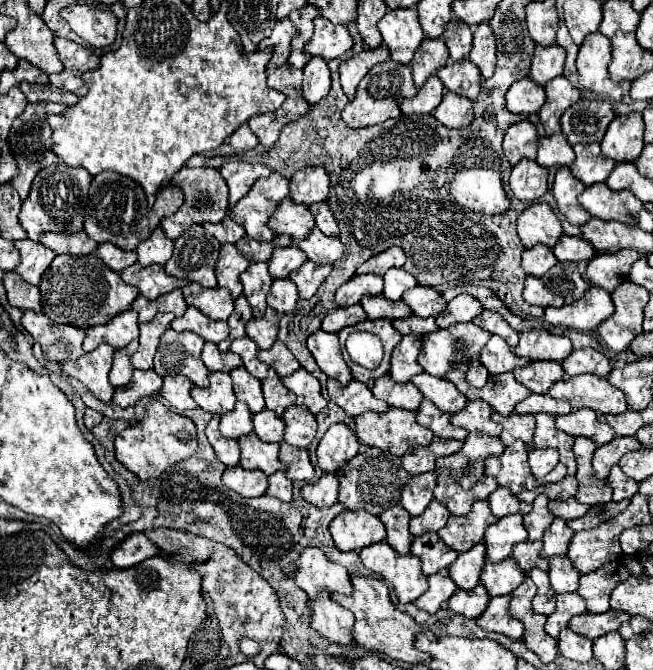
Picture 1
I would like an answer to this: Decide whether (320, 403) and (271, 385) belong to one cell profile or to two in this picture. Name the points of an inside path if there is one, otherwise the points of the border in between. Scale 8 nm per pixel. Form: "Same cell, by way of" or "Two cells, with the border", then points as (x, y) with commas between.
Two cells, with the border (282, 379), (284, 386), (286, 386), (288, 390), (291, 390), (296, 395), (295, 405)

